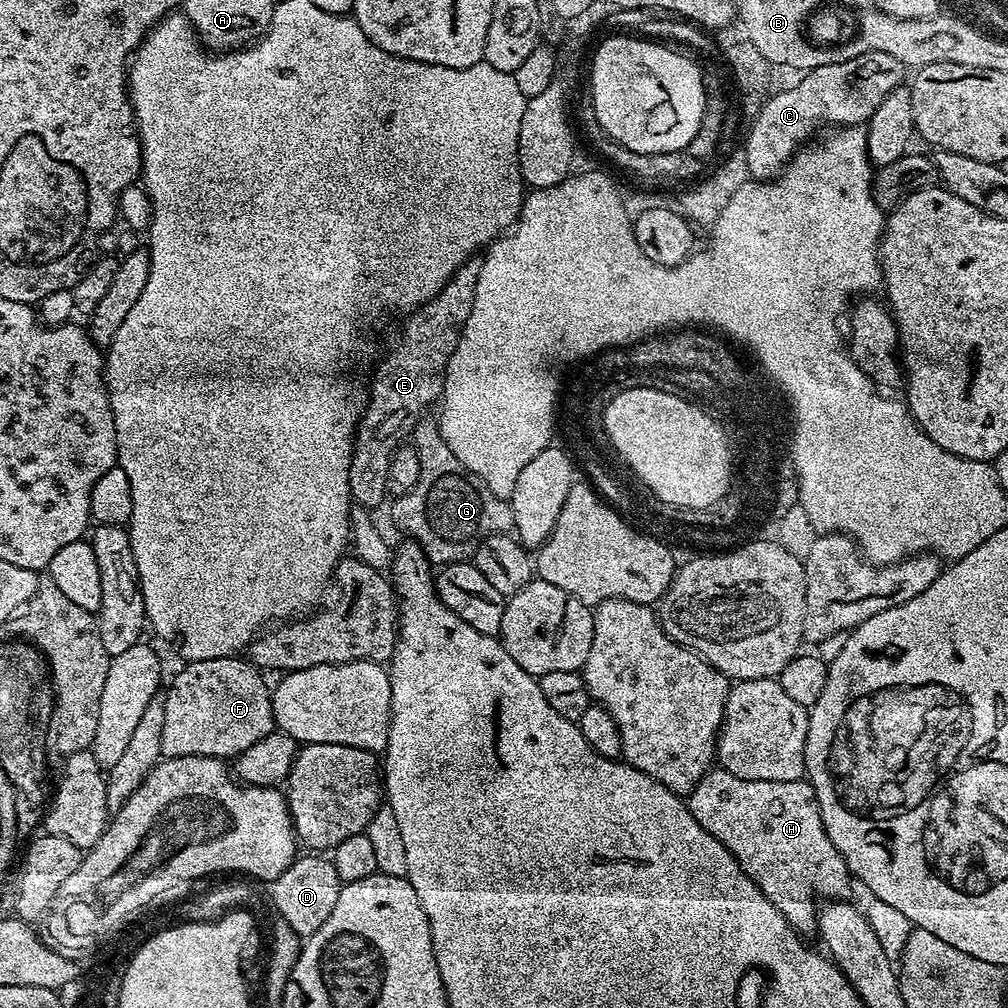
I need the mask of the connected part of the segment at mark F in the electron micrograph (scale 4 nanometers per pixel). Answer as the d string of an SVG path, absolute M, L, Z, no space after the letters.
M239 655L194 660L183 665L185 668L166 688L166 719L163 720L161 757L182 758L183 756L218 756L235 758L241 752L266 738L276 728L272 709L272 688L264 681L265 673L251 660Z

